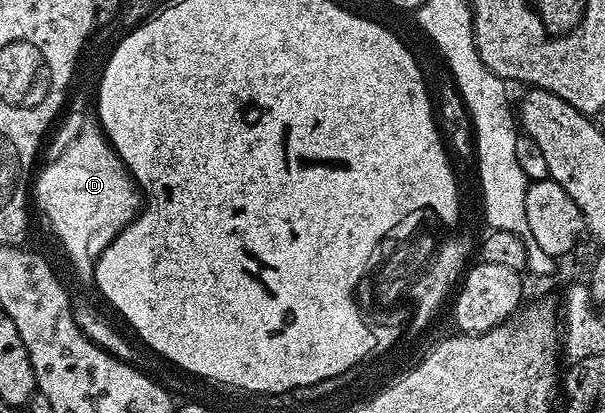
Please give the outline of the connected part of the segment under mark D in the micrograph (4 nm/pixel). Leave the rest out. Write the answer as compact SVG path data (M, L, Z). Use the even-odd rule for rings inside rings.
M83 131L79 143L59 158L51 171L38 172L33 183L33 199L39 202L53 234L59 238L65 254L71 258L79 275L94 276L95 262L110 243L133 222L141 210L141 192L106 135L100 131Z

